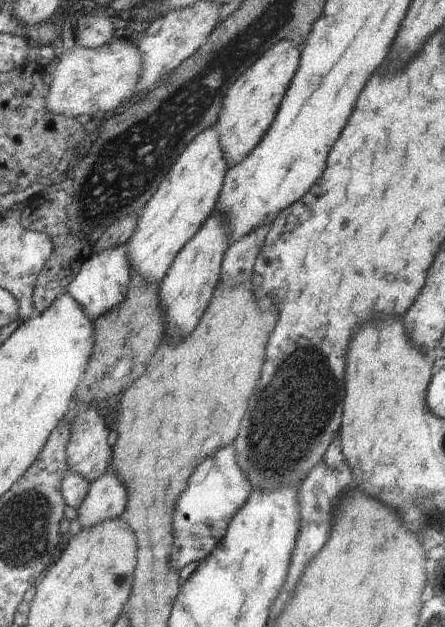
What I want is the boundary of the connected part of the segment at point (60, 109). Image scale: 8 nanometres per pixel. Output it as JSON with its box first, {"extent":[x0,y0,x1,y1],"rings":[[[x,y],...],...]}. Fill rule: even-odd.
{"extent":[48,38,145,115],"rings":[[[115,38],[108,44],[98,48],[85,48],[75,44],[71,49],[66,49],[59,59],[53,63],[54,70],[51,72],[53,80],[51,81],[50,93],[48,96],[48,106],[52,113],[58,115],[92,115],[97,111],[108,113],[118,109],[124,101],[128,101],[134,95],[137,95],[138,85],[142,81],[142,71],[145,68],[145,58],[142,51],[136,45],[129,41]]]}

